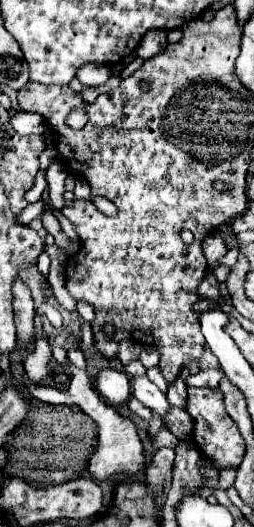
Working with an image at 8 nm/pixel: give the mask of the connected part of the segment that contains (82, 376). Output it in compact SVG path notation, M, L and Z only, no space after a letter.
M69 363L69 389L67 391L59 391L55 387L49 385L39 385L39 383L25 383L23 385L23 393L31 399L39 399L43 403L51 403L51 405L77 405L83 413L87 413L99 427L99 445L95 449L95 453L89 459L89 471L93 473L95 479L107 479L111 475L123 473L123 475L141 475L143 467L145 467L145 455L143 455L143 445L139 441L137 435L137 427L131 419L121 417L109 403L105 403L103 397L99 397L91 375L85 369L75 367L73 363Z

